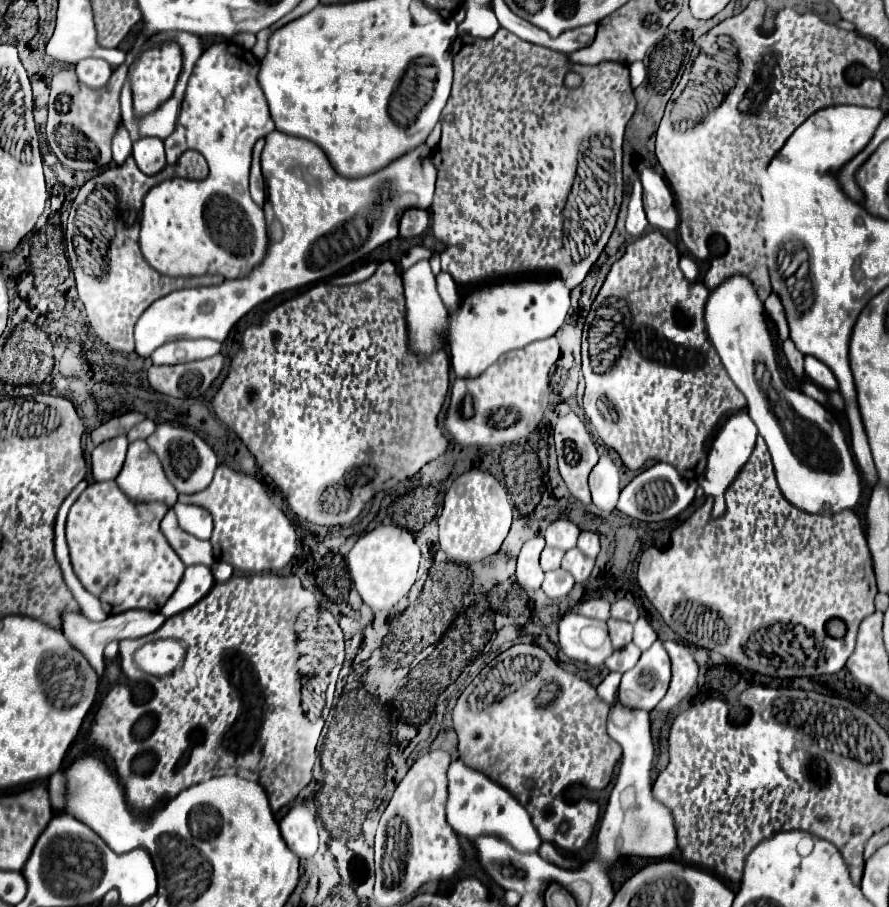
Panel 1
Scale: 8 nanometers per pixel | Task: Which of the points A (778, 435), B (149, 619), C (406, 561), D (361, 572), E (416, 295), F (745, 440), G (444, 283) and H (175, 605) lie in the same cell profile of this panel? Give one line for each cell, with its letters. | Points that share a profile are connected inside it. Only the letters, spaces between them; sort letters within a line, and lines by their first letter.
A
B
C D
E
F
G
H

